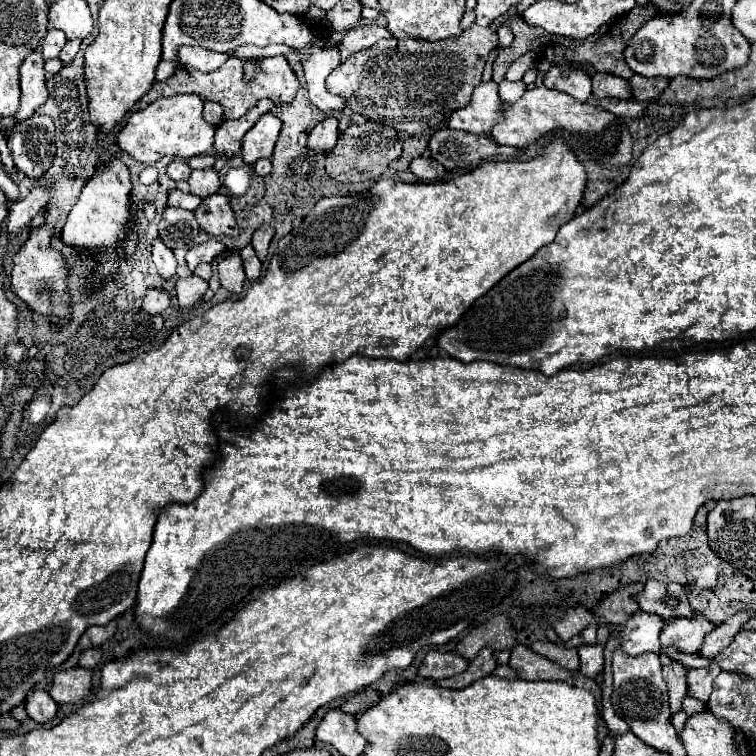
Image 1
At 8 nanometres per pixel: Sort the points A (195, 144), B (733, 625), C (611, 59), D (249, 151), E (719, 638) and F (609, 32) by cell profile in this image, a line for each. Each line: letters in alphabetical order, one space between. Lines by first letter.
A
B E
C F
D

